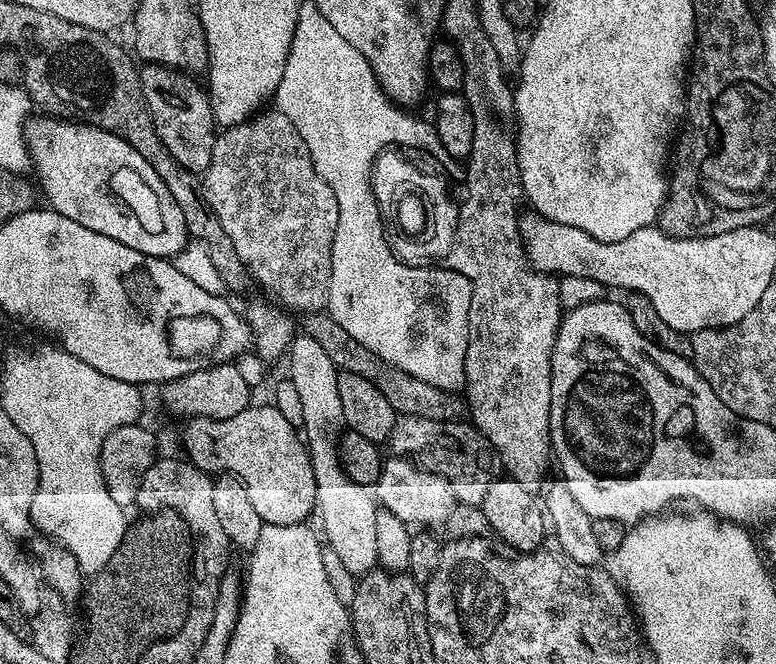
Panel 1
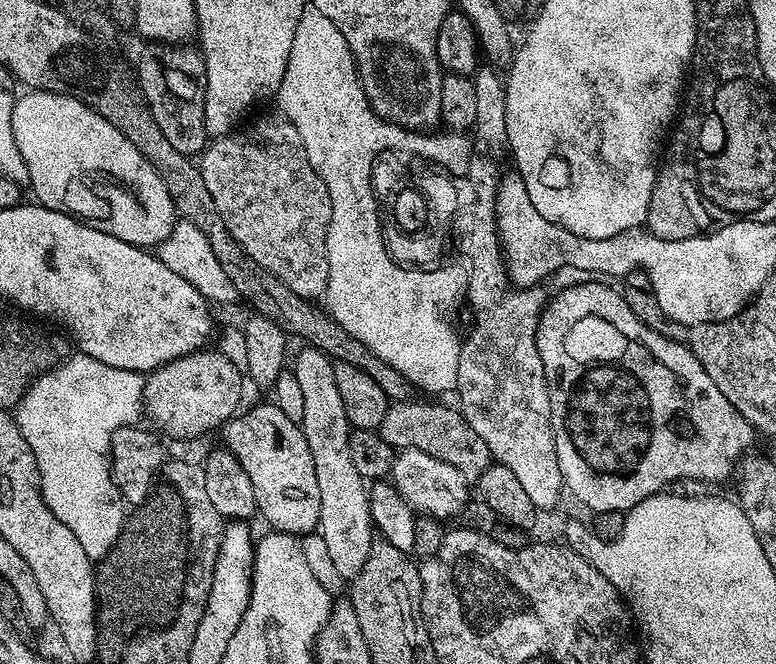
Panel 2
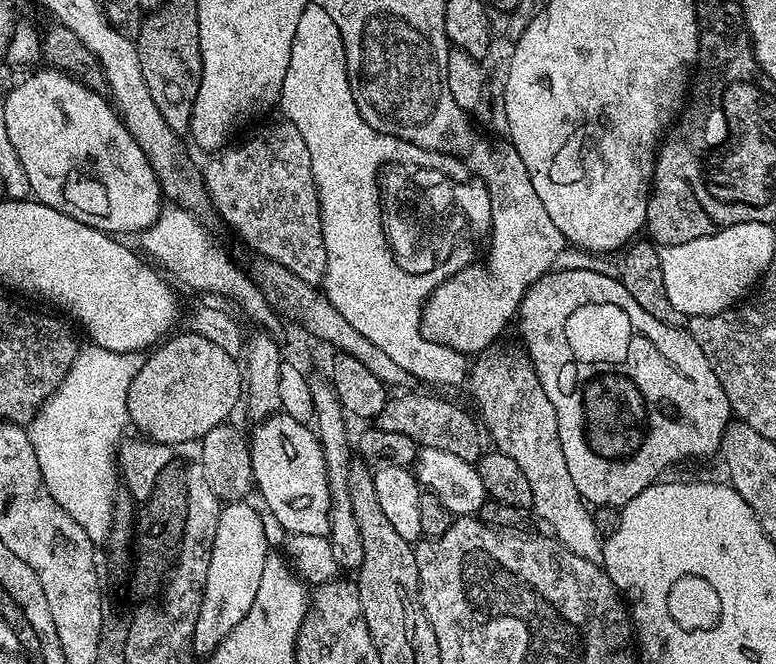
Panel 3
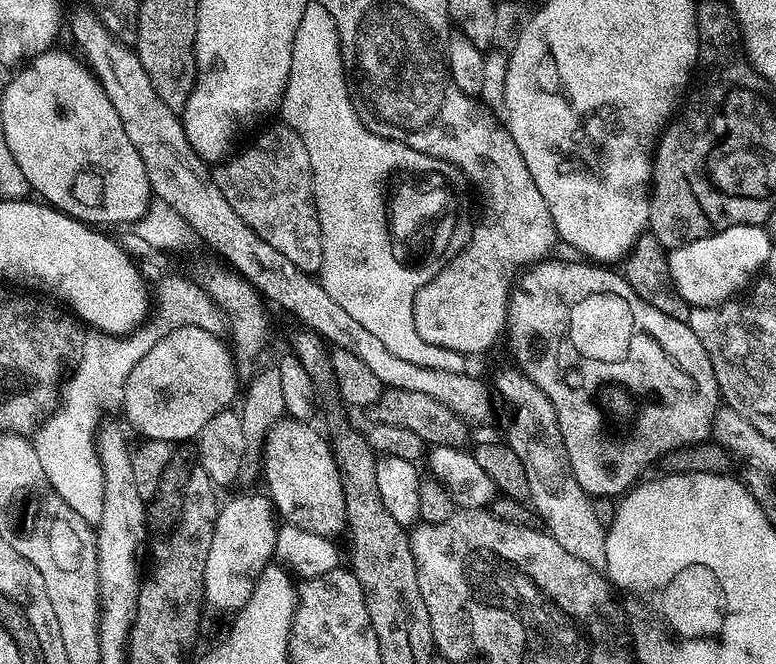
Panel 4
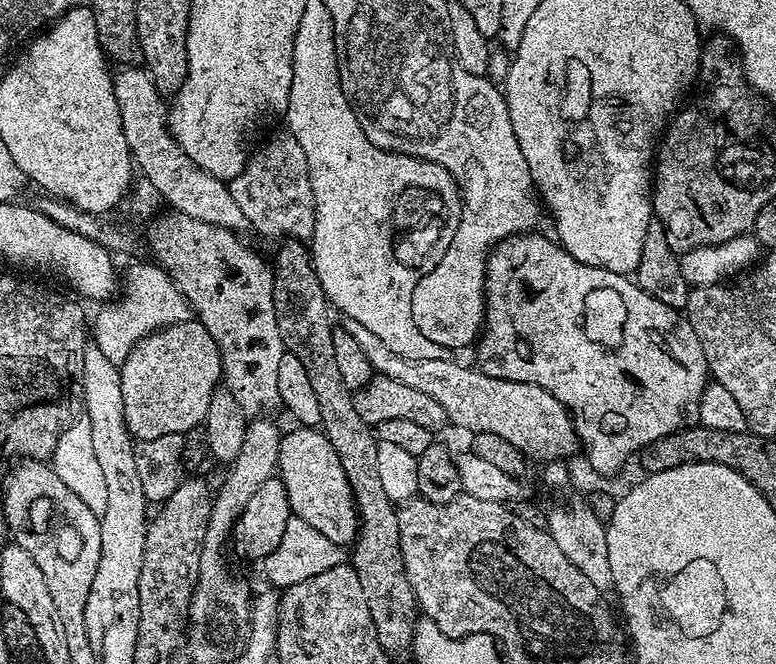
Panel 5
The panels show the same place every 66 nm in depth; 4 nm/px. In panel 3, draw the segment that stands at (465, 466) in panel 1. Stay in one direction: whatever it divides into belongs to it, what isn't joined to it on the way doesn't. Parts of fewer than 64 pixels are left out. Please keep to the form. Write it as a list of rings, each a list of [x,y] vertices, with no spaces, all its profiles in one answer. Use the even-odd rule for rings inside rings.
[[[412,392],[409,396],[393,395],[376,417],[375,427],[386,430],[395,436],[405,436],[415,442],[421,449],[433,448],[456,454],[459,458],[475,462],[482,455],[480,448],[481,429],[472,421],[473,413],[451,404],[448,400],[439,400],[436,396],[419,396]]]

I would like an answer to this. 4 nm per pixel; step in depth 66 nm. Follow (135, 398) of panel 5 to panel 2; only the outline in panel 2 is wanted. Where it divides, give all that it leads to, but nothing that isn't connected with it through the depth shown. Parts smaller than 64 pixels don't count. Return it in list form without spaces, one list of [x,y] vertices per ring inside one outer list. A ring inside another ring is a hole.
[[[219,350],[208,351],[191,352],[188,356],[172,360],[156,371],[147,373],[144,382],[143,411],[146,413],[147,419],[149,416],[157,424],[155,427],[165,437],[168,435],[173,436],[176,440],[188,440],[191,436],[204,436],[207,432],[214,431],[215,428],[216,431],[223,429],[224,425],[237,415],[238,409],[241,407],[241,405],[239,406],[240,395],[244,392],[244,384],[246,385],[242,369],[234,366],[234,362],[230,362],[230,358],[226,358]]]

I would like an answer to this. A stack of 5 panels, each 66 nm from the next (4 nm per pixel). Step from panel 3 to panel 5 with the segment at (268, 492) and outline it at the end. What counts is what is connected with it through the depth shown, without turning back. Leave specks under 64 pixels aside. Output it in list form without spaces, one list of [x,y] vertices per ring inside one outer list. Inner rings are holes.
[[[296,426],[293,432],[285,431],[280,437],[280,463],[278,475],[286,486],[292,515],[325,535],[330,542],[348,546],[355,541],[360,530],[360,518],[356,515],[356,500],[352,497],[346,470],[334,454],[334,446],[316,426]]]

